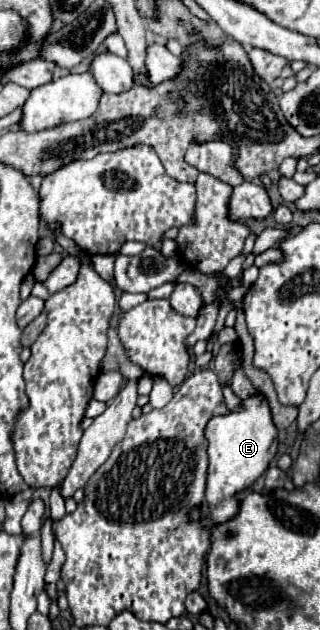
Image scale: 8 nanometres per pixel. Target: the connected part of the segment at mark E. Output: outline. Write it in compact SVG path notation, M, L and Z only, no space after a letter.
M256 390L254 396L242 398L240 410L230 410L228 414L210 418L204 430L204 438L208 440L210 460L206 504L210 508L210 520L220 524L230 520L238 510L234 494L252 486L278 452L278 428L274 426L268 398Z

